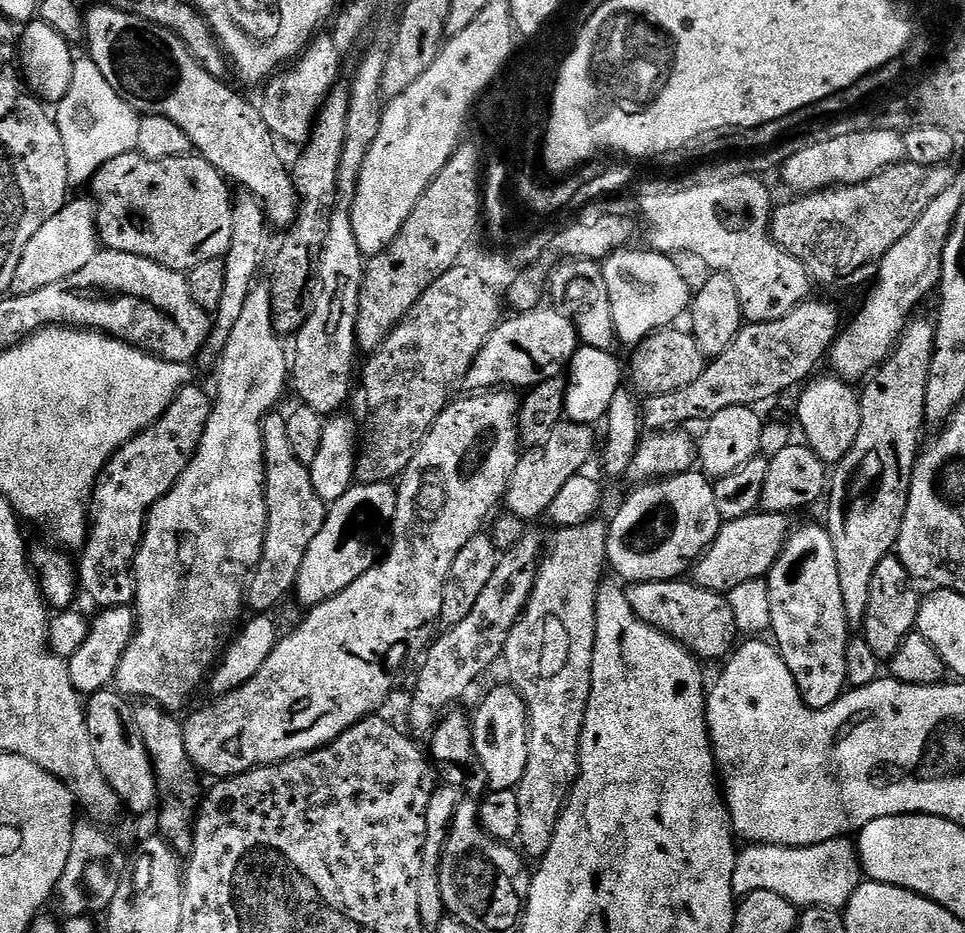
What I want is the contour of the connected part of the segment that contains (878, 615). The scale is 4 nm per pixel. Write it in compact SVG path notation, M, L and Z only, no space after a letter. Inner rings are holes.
M889 554L882 558L882 562L878 562L878 570L874 570L874 582L870 586L870 606L862 625L862 637L880 662L891 661L898 646L902 646L905 638L915 629L922 596L912 587L913 581L899 556Z

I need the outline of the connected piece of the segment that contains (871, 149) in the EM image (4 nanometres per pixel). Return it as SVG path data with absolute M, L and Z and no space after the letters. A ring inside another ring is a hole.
M870 129L799 150L782 165L782 173L784 184L792 194L816 194L825 188L861 184L904 159L904 138L901 133Z

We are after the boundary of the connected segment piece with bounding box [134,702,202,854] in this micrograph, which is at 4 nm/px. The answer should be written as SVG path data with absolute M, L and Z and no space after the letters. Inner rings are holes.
M140 702L135 705L136 729L140 731L142 742L148 751L152 763L152 772L156 775L156 786L162 799L158 804L160 812L159 835L172 845L175 852L191 853L192 841L196 838L196 817L202 803L202 788L196 781L198 769L192 765L190 754L186 754L184 726L167 708L159 704Z

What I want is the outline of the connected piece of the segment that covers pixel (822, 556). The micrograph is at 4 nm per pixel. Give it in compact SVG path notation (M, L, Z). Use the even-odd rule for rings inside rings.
M808 524L801 532L793 531L766 579L770 590L770 632L776 635L775 647L780 649L780 656L786 662L790 674L794 674L800 696L806 706L811 708L825 708L838 702L848 683L846 650L850 625L846 618L846 605L842 602L842 585L838 582L838 557L834 555L834 542L827 527Z

